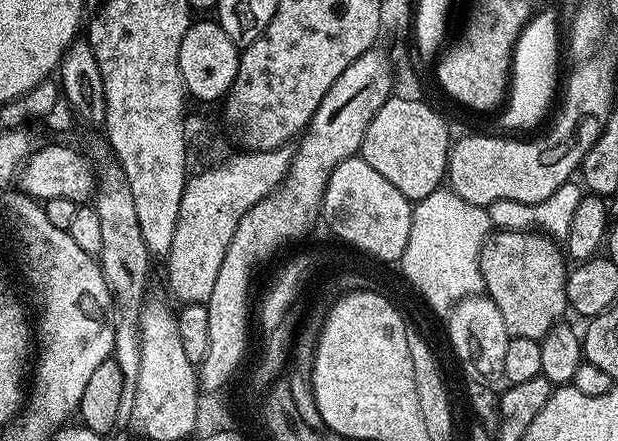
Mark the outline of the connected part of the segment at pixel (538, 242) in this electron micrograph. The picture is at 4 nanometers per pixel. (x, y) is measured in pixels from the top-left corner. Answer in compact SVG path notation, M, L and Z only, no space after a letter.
M527 234L516 240L519 241L515 245L484 249L481 256L483 285L486 295L497 306L497 310L501 310L501 318L505 318L508 337L542 341L552 335L551 327L562 318L563 311L568 311L569 268L563 265L564 255L549 246L550 241L544 235Z

